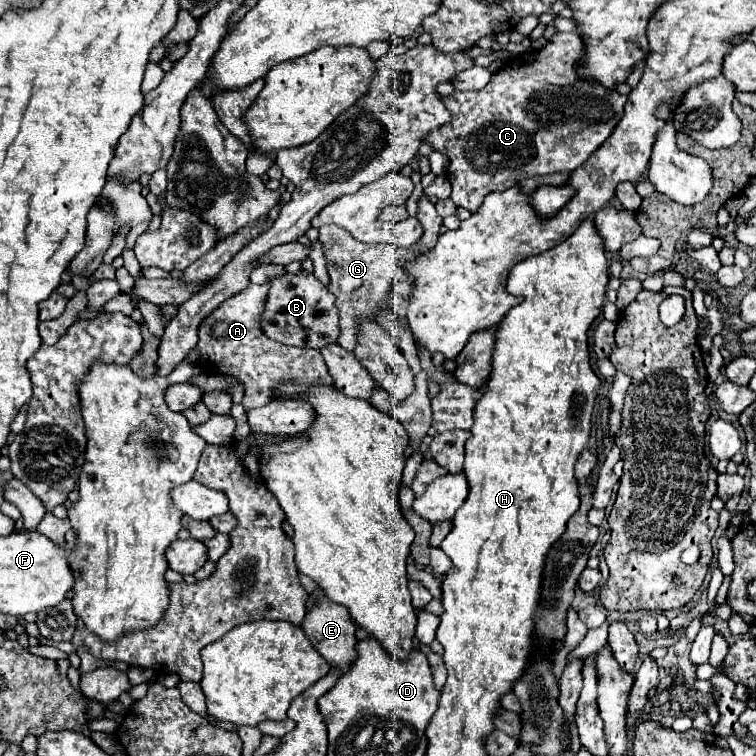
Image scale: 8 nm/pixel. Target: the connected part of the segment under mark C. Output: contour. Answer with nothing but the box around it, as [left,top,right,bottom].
[423,32,627,212]

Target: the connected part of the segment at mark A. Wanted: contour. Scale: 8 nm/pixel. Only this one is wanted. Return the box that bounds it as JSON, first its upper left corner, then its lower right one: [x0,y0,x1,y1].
[197,284,333,410]

